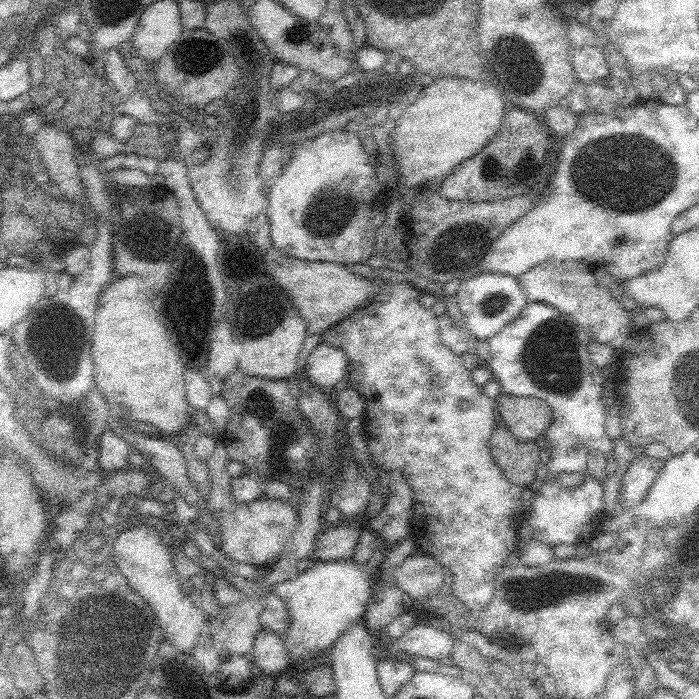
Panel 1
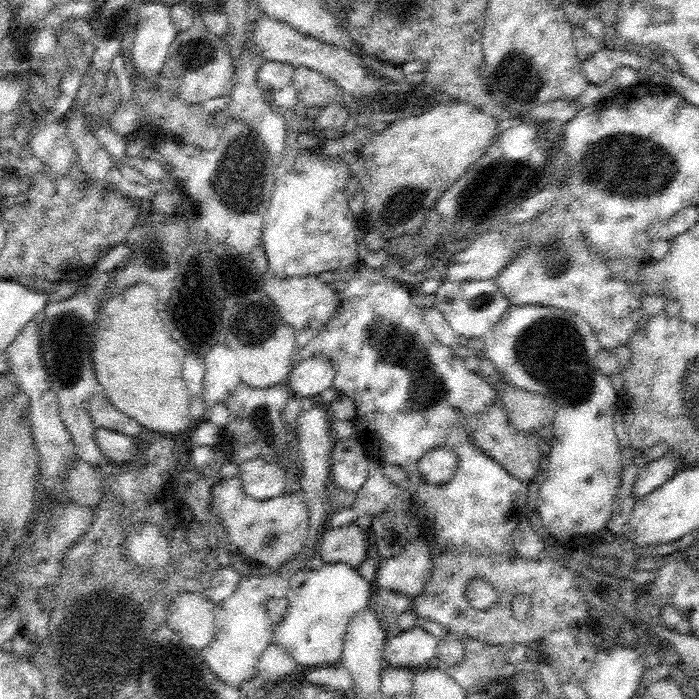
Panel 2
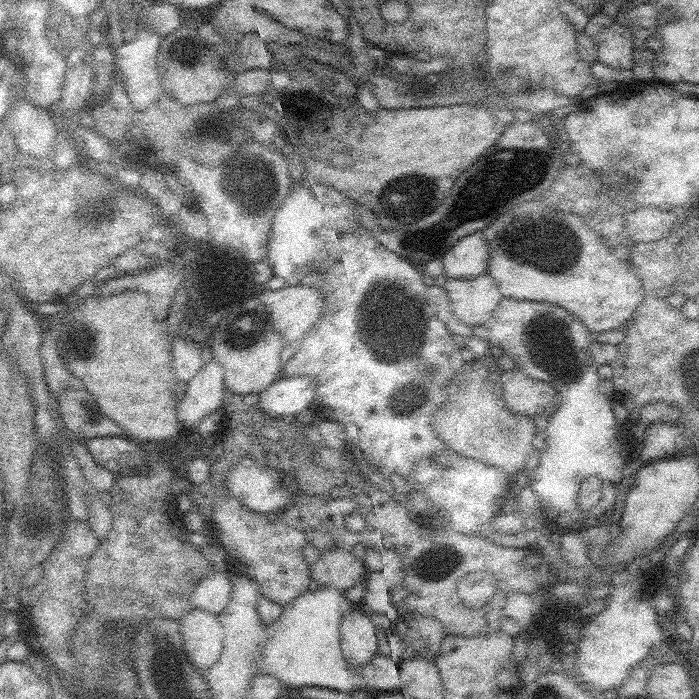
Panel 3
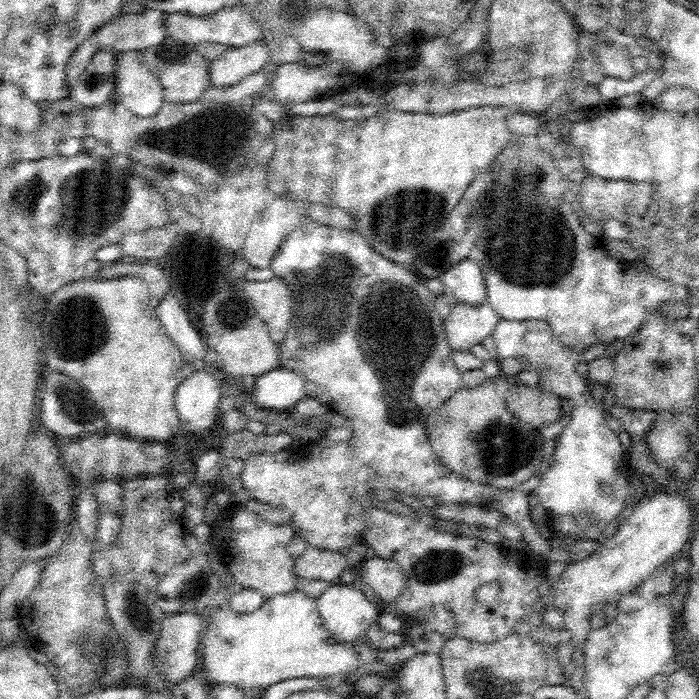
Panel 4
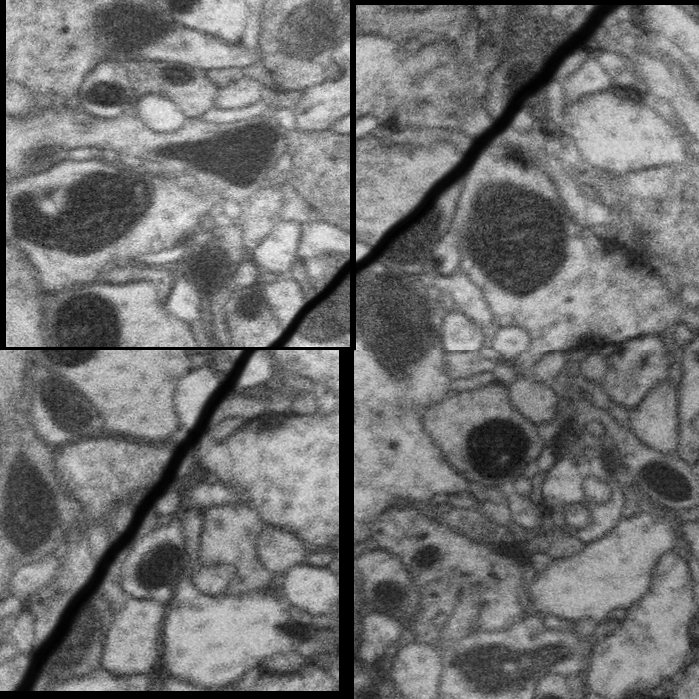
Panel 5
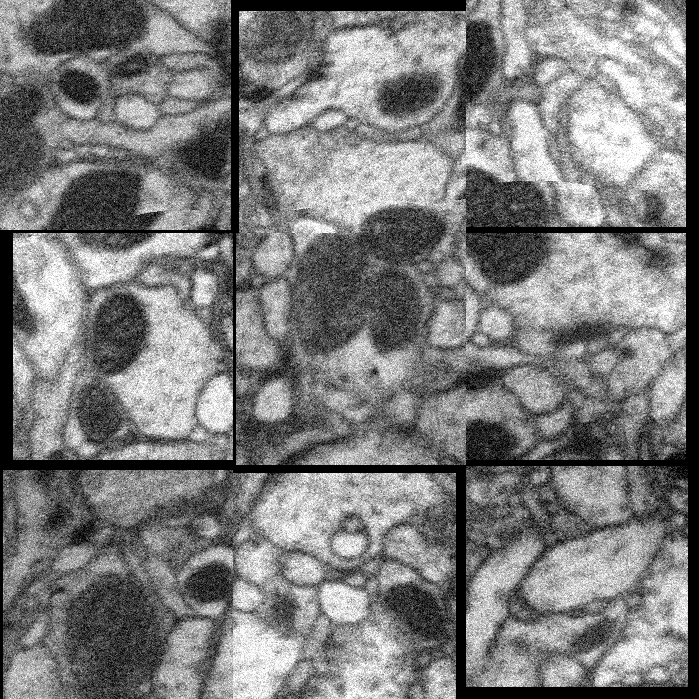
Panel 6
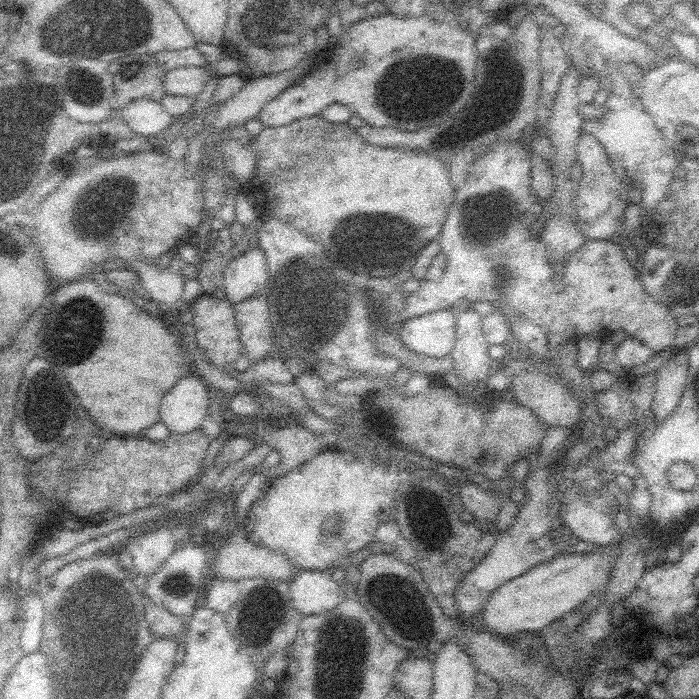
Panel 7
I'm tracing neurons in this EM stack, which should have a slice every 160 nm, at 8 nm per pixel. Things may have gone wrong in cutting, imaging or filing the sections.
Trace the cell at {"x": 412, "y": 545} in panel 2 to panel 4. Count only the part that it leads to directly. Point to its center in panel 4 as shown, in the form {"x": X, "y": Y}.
{"x": 386, "y": 579}

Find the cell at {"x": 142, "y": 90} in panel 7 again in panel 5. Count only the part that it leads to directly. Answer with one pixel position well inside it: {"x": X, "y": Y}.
{"x": 191, "y": 89}

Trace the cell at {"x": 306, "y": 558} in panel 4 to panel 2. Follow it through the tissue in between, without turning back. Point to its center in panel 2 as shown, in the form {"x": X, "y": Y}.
{"x": 350, "y": 545}

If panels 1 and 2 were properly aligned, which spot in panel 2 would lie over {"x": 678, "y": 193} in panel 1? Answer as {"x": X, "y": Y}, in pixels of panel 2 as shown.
{"x": 683, "y": 185}

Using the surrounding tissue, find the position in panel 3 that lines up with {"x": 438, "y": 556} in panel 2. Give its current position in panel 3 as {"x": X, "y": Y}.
{"x": 426, "y": 553}

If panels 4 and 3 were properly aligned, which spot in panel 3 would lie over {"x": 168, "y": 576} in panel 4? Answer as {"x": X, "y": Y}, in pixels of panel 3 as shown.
{"x": 178, "y": 581}

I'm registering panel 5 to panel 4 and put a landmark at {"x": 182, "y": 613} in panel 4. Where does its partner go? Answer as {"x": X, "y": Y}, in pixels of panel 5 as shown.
{"x": 150, "y": 593}

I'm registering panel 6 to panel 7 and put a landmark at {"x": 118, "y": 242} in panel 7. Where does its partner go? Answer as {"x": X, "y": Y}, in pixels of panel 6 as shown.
{"x": 156, "y": 239}

